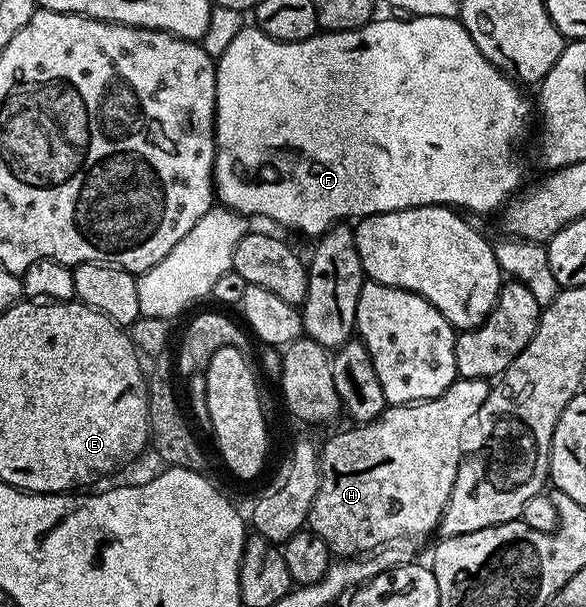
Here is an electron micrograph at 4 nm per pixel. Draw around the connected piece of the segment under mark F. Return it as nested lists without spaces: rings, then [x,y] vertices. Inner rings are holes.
[[[377,17],[357,30],[317,32],[301,42],[279,42],[257,30],[255,25],[248,24],[237,32],[216,62],[216,96],[219,101],[216,103],[218,149],[215,173],[233,174],[236,178],[248,174],[252,186],[240,190],[241,211],[248,212],[252,206],[254,213],[288,230],[311,236],[325,234],[331,226],[345,220],[359,220],[382,212],[398,212],[419,206],[451,206],[464,212],[473,210],[476,214],[499,211],[521,189],[520,177],[524,170],[520,167],[519,146],[528,134],[528,117],[534,114],[533,107],[532,110],[528,107],[519,89],[523,90],[504,71],[490,64],[482,52],[478,52],[470,32],[466,32],[459,18]]]

